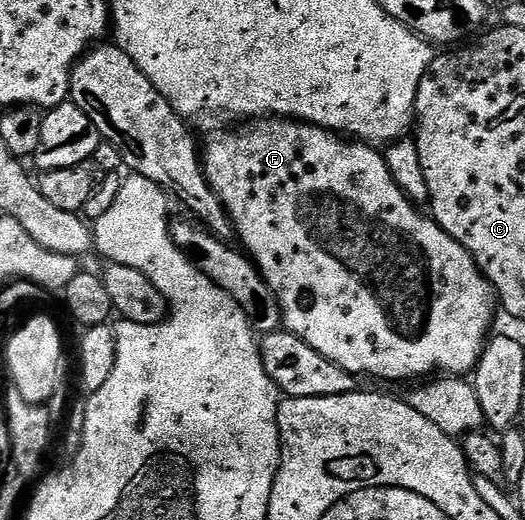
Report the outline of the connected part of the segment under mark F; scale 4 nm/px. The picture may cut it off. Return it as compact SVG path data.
M256 118L240 126L237 132L220 132L210 137L208 145L202 148L202 163L208 185L224 203L243 251L259 268L262 278L278 298L280 311L284 313L283 327L287 331L302 338L311 348L318 350L318 354L330 358L330 362L342 366L342 370L357 378L377 376L380 380L412 380L435 368L444 372L440 374L468 374L473 371L490 339L492 319L498 313L498 297L475 258L450 234L446 234L435 220L425 213L424 217L420 213L423 211L408 199L398 182L394 182L388 163L373 145L355 138L341 138L335 132L291 118Z

